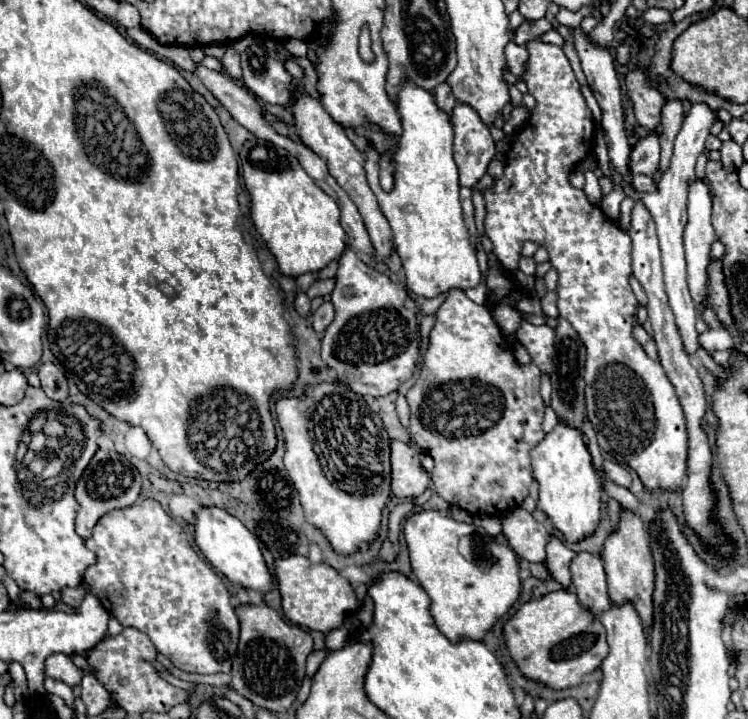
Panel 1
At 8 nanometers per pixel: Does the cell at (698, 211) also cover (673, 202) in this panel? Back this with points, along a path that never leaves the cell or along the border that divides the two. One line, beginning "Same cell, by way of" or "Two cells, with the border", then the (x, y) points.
Two cells, with the border (695, 177), (695, 180), (689, 182), (689, 185), (687, 186), (688, 222), (685, 226), (684, 231), (684, 249), (686, 256), (687, 280), (690, 291)

